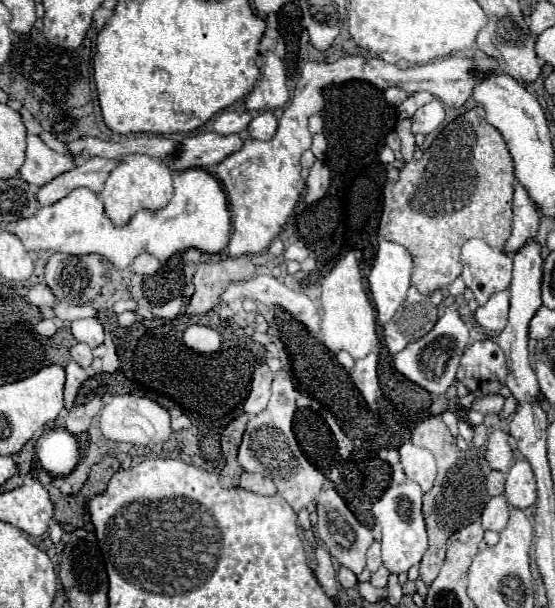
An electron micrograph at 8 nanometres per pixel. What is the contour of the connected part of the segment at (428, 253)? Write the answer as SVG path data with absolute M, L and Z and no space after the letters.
M474 107L474 109L466 111L464 115L456 117L454 121L450 121L450 123L438 133L438 137L432 141L432 145L424 151L424 155L422 155L420 161L410 159L410 161L406 163L406 167L402 169L400 179L398 179L398 181L388 181L388 183L384 185L383 209L377 237L378 245L380 245L380 241L394 241L394 243L404 245L404 247L410 251L410 257L412 257L410 287L416 287L422 295L428 295L430 301L434 291L439 290L442 294L452 295L452 298L446 298L438 305L438 319L444 315L448 306L457 304L456 301L459 299L464 300L464 292L460 296L456 296L456 292L454 292L454 281L458 277L461 277L462 272L462 265L460 265L460 247L462 247L468 239L472 239L472 237L478 237L478 239L488 241L490 247L504 247L504 243L506 243L506 239L510 237L510 231L512 231L512 193L514 193L514 181L516 181L516 179L514 179L514 161L512 161L512 157L510 157L510 151L508 151L508 147L506 147L506 143L504 143L504 139L502 139L502 135L500 135L500 131L498 131L496 127L492 127L492 125L484 119L484 115L486 115L486 111L484 111L482 107Z

